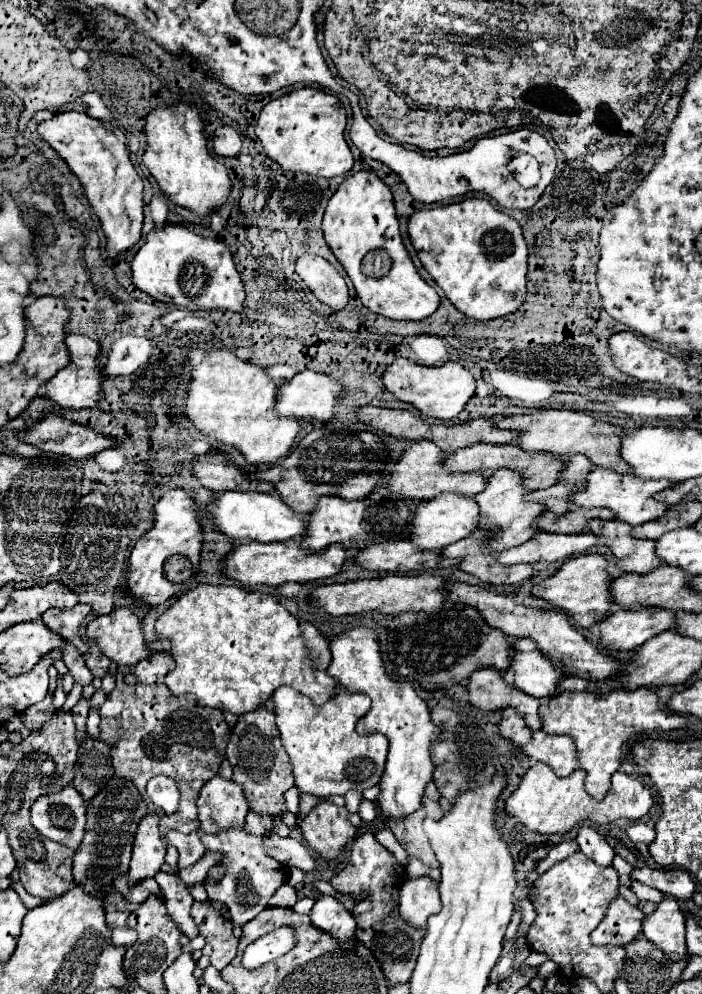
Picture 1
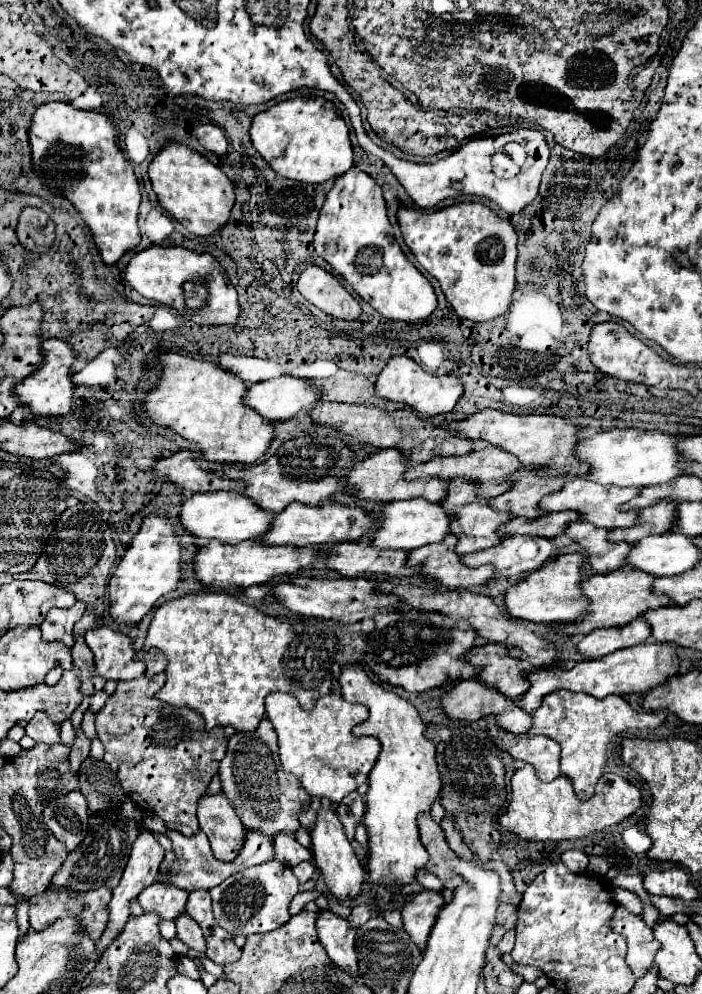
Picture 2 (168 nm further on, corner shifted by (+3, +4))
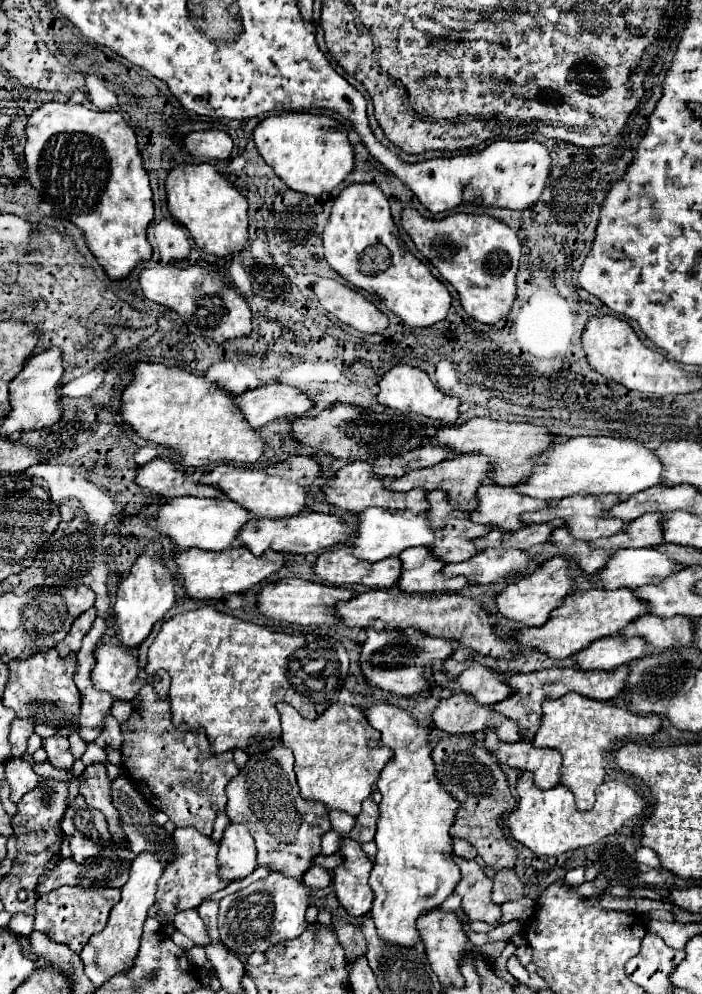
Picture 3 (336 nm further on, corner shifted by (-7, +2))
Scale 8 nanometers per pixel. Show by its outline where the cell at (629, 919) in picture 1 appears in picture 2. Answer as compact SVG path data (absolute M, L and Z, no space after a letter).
M624 906L616 908L614 930L626 936L628 940L626 964L636 978L642 978L654 966L654 956L660 950L660 944L654 938L654 932L644 924L640 916L630 914Z

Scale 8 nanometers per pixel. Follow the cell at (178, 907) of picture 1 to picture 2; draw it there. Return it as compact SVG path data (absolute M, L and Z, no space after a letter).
M188 914L178 916L176 920L176 928L178 928L178 938L192 948L194 952L198 952L200 958L206 956L206 940L202 936L202 930L198 928L198 924L194 924L194 920L190 920Z

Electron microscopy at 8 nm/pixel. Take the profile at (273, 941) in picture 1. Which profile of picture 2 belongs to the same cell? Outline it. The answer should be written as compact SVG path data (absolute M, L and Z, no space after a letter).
M270 860L266 864L254 866L246 872L234 874L224 880L220 886L212 888L212 910L214 920L232 936L248 936L248 934L263 934L276 930L290 920L288 904L298 894L298 880L292 872L284 872L286 866Z

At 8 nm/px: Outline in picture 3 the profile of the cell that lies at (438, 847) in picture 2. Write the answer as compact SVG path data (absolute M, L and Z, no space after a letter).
M452 856L452 860L460 866L460 882L456 892L462 896L464 912L470 916L470 920L498 924L502 920L502 910L490 900L492 880L486 878L482 866L476 860L466 860L460 856Z

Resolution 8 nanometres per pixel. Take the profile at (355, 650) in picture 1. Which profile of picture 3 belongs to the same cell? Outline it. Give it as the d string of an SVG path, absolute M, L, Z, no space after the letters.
M378 702L368 708L364 708L364 714L368 722L382 734L380 744L392 748L394 756L386 764L386 768L380 772L378 778L378 790L382 792L382 802L380 802L380 818L378 818L378 832L376 832L376 862L370 874L370 886L374 890L374 906L370 910L370 916L376 922L380 938L388 942L396 942L400 946L414 946L420 940L420 934L416 930L416 918L432 908L438 908L448 894L454 892L458 880L460 880L460 870L458 866L448 858L452 854L450 846L450 826L454 822L458 802L440 786L440 780L436 778L436 768L432 762L432 746L428 744L428 728L420 726L418 720L408 714L404 708Z

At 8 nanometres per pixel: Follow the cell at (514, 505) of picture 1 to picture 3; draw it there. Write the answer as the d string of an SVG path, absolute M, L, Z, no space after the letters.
M444 490L428 492L428 500L430 500L430 510L426 516L428 516L432 528L436 530L436 538L430 546L432 552L436 556L440 556L444 562L460 562L460 560L468 560L470 556L476 556L478 550L474 546L474 540L480 536L486 536L490 530L494 530L494 526L484 526L484 524L476 524L476 522L468 520L468 512L456 510L448 502L448 494L444 494Z

